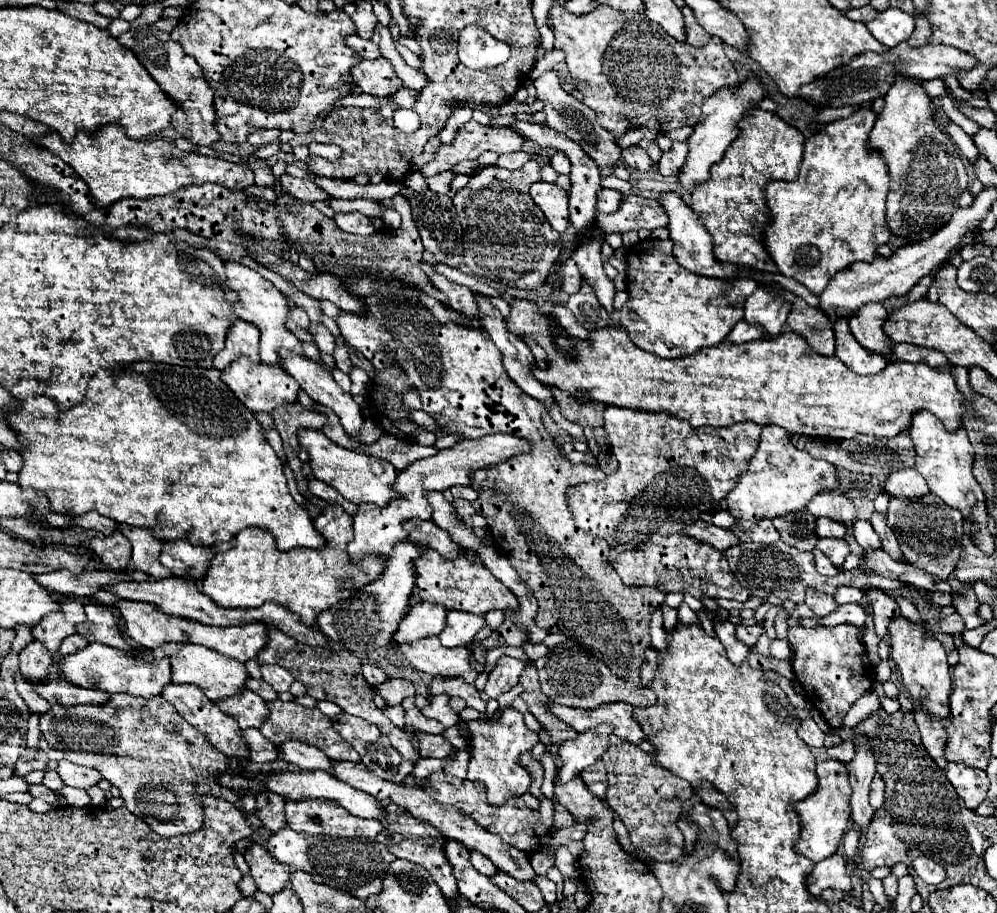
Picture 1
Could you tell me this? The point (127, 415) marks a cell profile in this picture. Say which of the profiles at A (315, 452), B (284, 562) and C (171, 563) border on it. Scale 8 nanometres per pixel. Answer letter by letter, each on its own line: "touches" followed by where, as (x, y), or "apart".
A: apart
B: touches (291, 548)
C: touches (188, 542)

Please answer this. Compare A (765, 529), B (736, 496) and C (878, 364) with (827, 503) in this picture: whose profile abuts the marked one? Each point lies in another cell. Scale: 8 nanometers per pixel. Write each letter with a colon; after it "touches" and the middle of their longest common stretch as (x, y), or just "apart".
A: apart
B: touches (822, 492)
C: apart

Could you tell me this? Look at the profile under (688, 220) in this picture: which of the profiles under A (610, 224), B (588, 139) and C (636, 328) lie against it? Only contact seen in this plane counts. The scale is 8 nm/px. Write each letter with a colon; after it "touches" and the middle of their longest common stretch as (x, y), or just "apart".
A: touches (664, 212)
B: apart
C: touches (691, 270)

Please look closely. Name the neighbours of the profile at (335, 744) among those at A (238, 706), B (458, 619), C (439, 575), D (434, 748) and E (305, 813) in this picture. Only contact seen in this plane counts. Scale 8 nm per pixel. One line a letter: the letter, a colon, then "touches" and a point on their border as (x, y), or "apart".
A: touches (268, 715)
B: apart
C: apart
D: apart
E: apart

